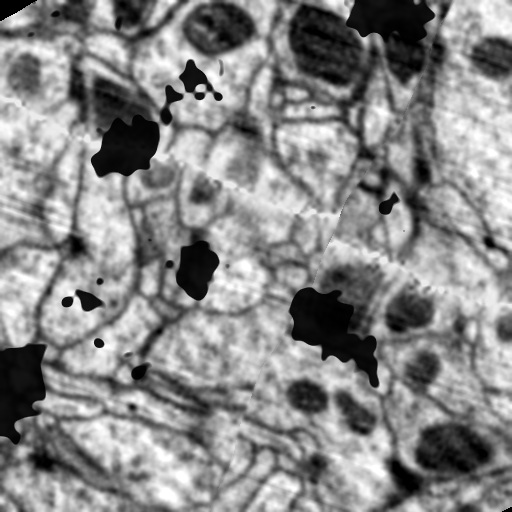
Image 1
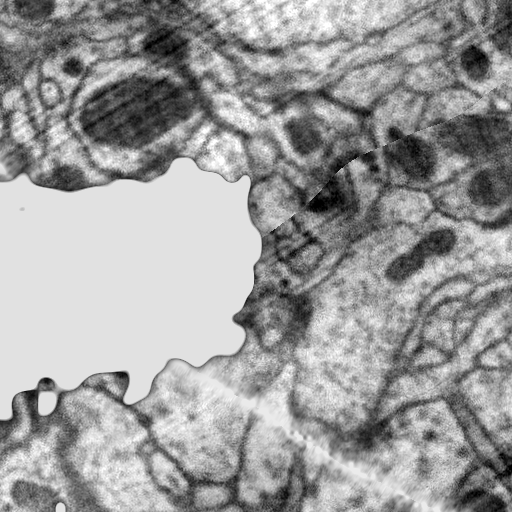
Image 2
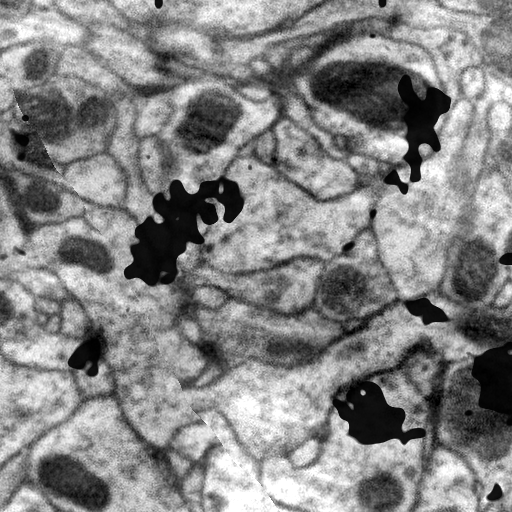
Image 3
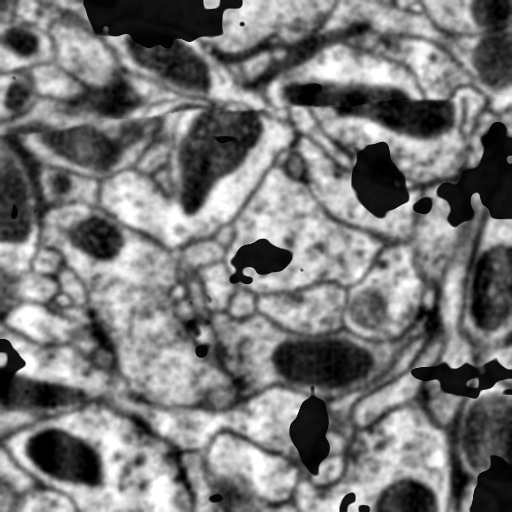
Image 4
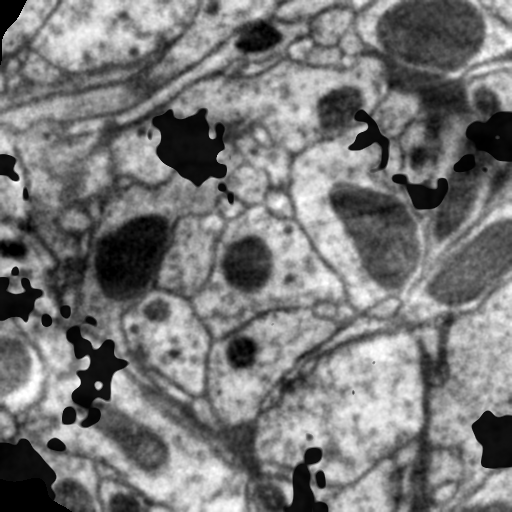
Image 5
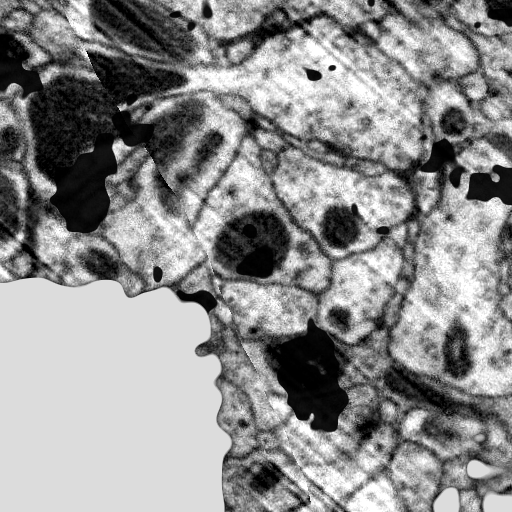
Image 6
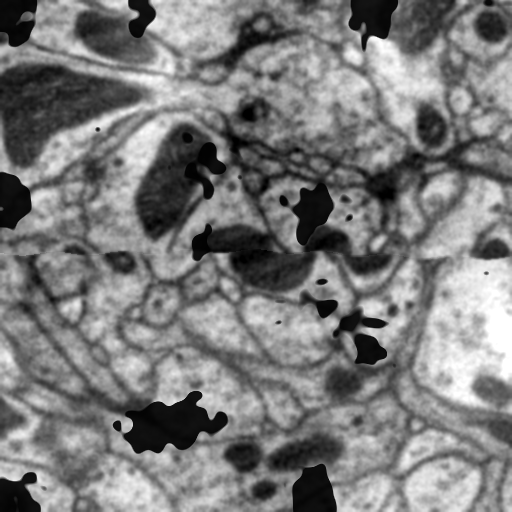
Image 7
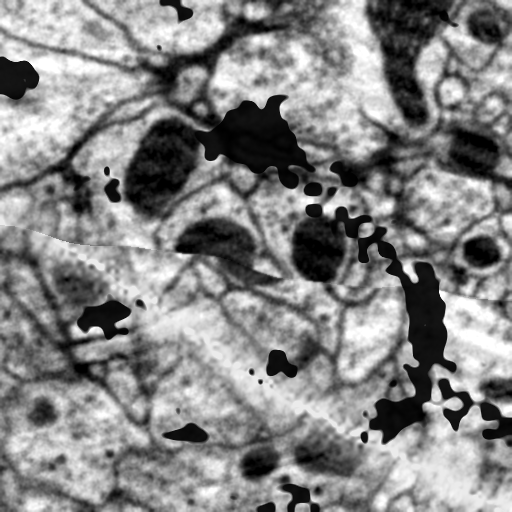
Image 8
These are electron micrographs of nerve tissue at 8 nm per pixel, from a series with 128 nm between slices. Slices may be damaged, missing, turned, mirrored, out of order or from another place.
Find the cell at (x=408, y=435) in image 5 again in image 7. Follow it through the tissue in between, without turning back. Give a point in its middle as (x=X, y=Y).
(x=43, y=112)

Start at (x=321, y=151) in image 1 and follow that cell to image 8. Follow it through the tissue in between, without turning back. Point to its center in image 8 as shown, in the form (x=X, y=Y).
(x=310, y=225)

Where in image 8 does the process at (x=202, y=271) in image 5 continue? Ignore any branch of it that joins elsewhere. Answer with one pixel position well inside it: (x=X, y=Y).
(x=289, y=338)

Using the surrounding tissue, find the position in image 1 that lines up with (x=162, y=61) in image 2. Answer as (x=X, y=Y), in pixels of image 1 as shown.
(x=387, y=53)

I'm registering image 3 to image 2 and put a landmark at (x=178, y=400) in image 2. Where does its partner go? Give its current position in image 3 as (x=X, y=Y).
(x=299, y=381)

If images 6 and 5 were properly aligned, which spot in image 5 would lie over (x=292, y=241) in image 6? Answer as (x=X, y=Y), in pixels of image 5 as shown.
(x=238, y=295)

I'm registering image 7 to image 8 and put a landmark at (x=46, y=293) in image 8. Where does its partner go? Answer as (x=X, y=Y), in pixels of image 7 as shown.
(x=36, y=286)

